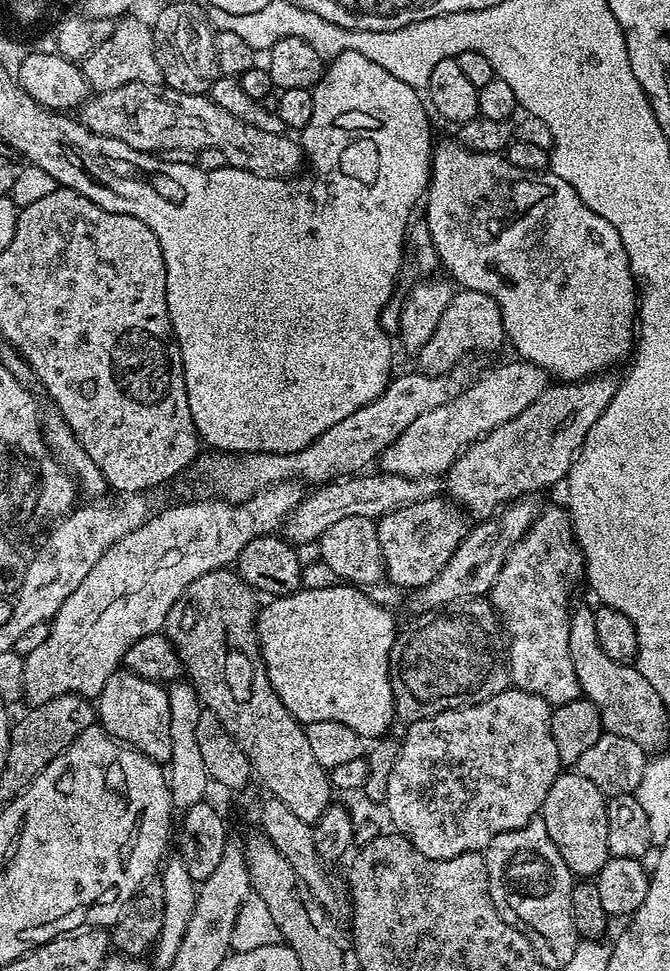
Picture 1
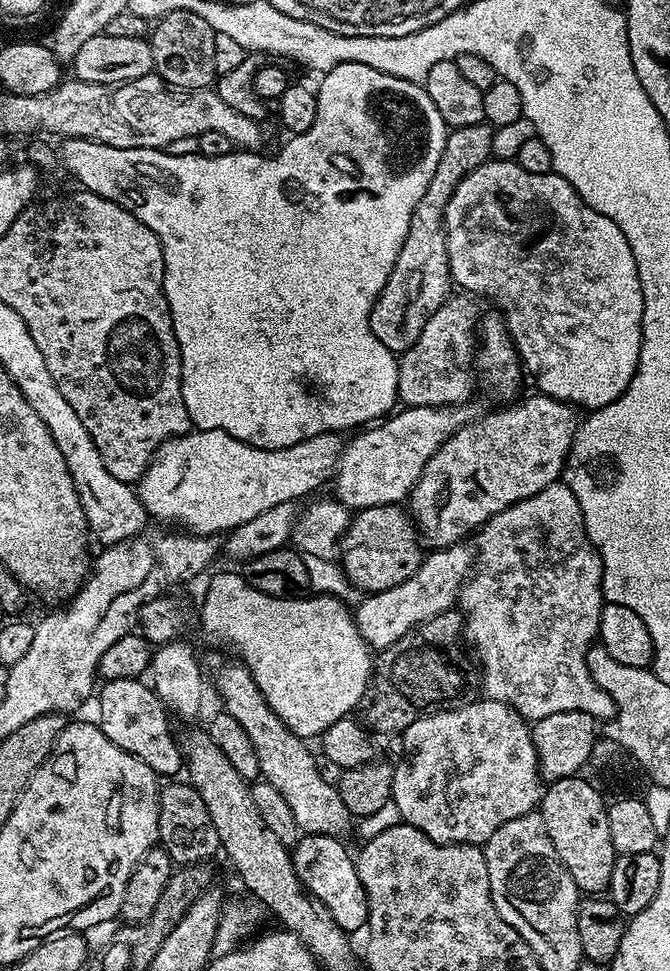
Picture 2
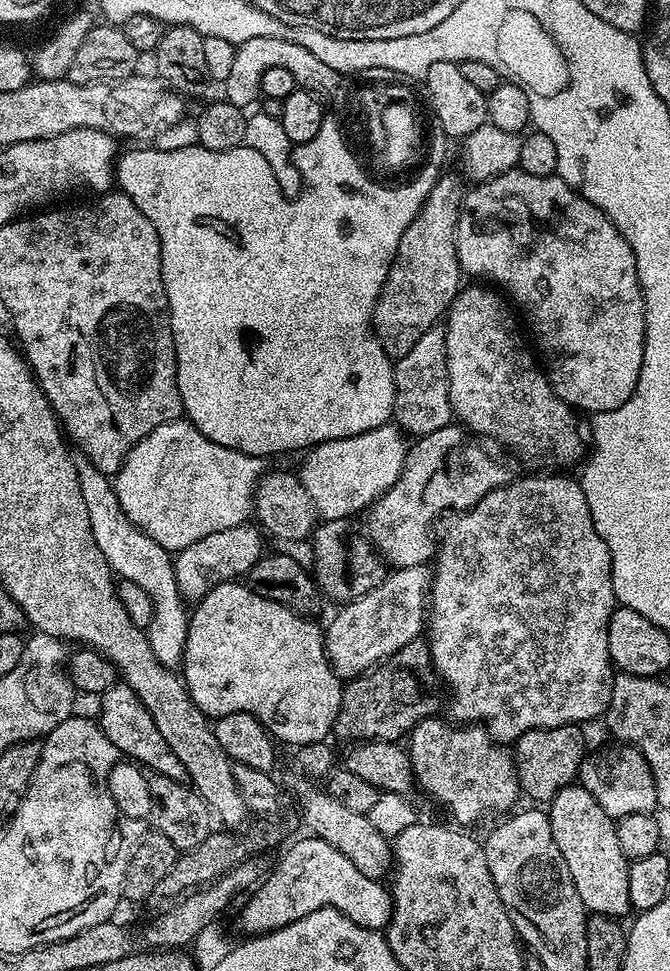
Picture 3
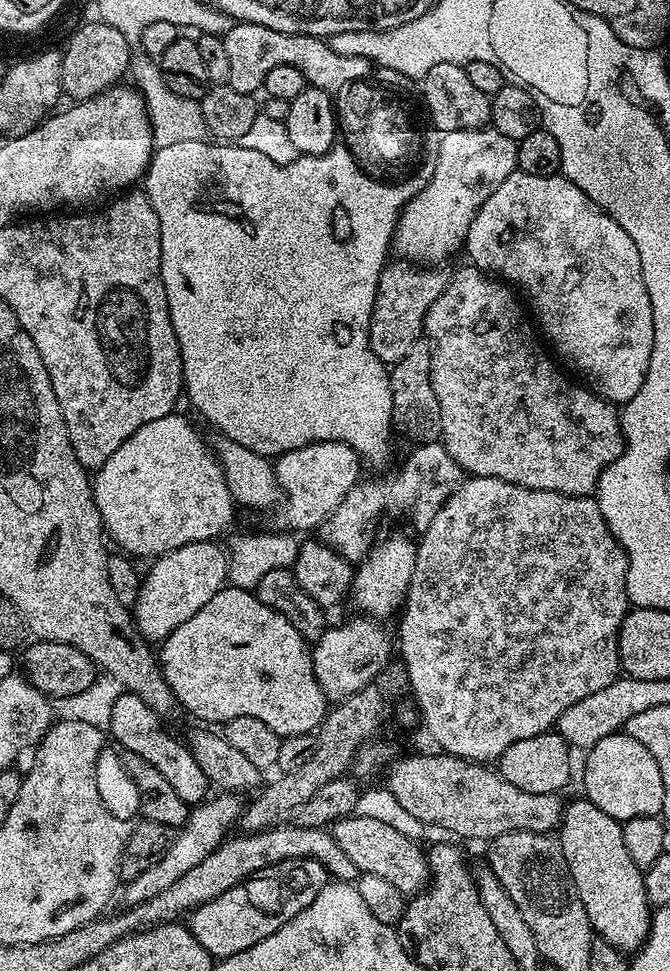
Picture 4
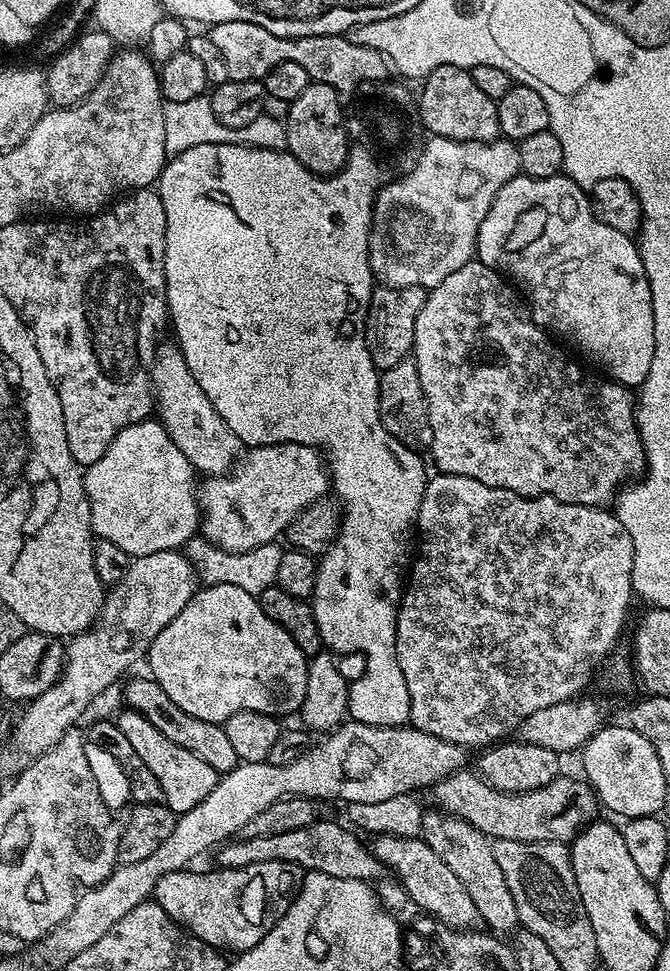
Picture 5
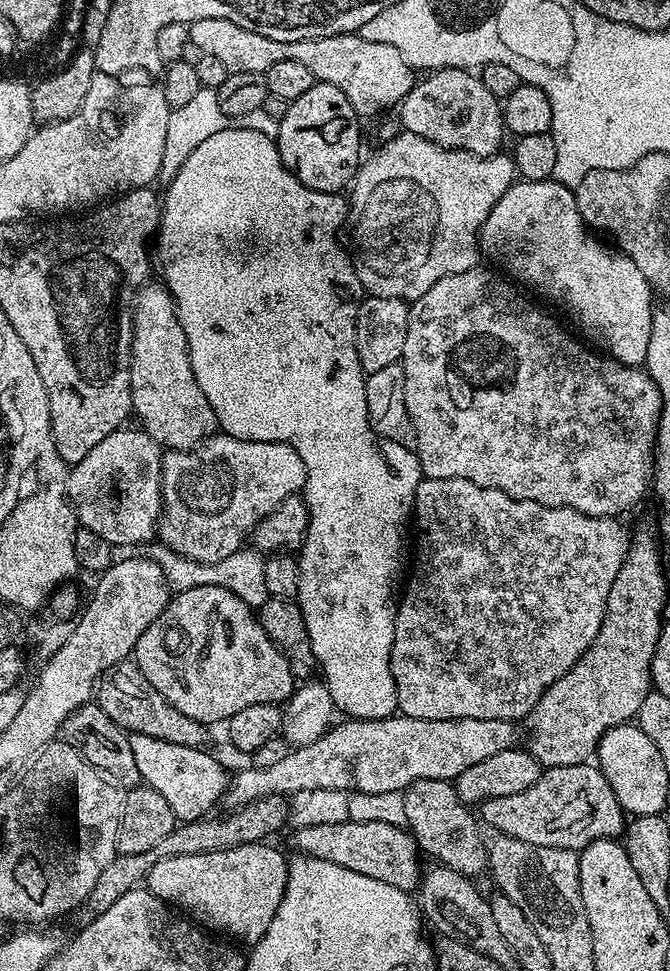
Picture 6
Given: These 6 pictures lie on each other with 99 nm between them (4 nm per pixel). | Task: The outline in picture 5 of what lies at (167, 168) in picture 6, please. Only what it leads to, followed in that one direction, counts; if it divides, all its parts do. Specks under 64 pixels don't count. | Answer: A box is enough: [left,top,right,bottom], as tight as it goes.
[163,95,288,156]

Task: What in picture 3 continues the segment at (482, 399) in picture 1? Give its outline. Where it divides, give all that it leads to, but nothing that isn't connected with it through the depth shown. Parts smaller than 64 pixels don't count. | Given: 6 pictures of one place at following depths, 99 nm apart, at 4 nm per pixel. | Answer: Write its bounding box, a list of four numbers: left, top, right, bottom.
[298,422,409,521]

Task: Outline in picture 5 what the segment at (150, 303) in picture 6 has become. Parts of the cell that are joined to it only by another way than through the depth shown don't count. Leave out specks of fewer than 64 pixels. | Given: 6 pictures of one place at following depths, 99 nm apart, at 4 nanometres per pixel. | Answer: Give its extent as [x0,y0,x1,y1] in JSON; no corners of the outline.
[152,343,242,477]

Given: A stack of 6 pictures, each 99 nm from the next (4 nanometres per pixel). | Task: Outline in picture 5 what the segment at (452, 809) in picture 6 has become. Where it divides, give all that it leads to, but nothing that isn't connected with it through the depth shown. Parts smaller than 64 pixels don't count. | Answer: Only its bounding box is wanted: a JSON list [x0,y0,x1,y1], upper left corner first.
[422,810,521,934]

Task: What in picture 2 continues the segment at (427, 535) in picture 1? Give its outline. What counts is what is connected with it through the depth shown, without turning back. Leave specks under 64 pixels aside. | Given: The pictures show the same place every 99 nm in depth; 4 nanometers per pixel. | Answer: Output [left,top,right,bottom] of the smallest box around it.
[338,504,425,594]

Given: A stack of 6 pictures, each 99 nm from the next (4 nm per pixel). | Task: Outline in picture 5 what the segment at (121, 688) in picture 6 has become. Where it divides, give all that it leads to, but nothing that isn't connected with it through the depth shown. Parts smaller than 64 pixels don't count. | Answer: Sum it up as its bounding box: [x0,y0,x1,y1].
[124,676,238,774]

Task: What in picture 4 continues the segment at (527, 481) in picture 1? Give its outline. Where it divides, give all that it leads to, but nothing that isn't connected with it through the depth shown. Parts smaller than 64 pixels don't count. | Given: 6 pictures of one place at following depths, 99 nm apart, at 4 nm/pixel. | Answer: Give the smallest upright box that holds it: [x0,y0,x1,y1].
[318,443,462,562]

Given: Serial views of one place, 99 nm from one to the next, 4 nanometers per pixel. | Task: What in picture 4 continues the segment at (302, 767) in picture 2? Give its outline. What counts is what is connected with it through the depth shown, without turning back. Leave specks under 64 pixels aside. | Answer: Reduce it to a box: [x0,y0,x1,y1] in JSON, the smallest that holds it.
[330,815,430,898]

